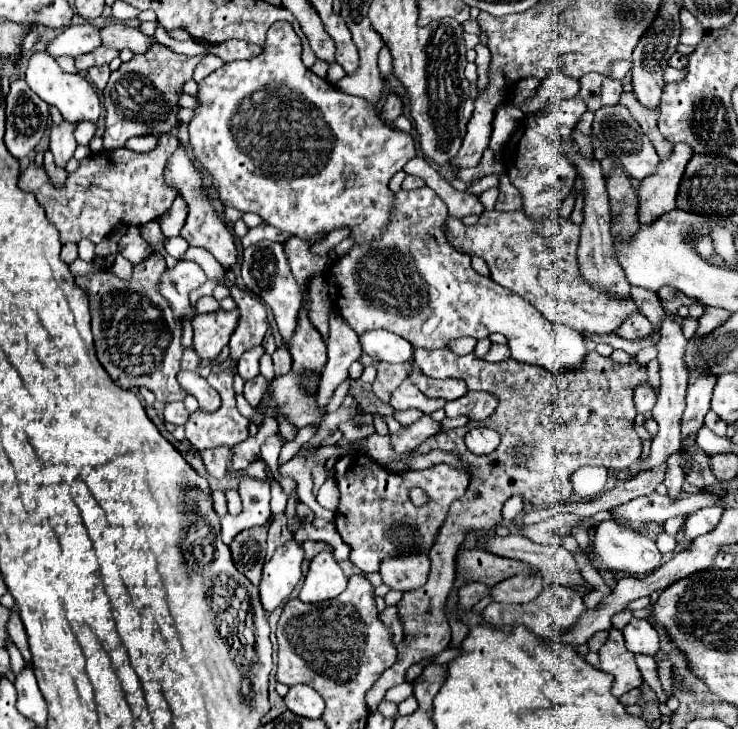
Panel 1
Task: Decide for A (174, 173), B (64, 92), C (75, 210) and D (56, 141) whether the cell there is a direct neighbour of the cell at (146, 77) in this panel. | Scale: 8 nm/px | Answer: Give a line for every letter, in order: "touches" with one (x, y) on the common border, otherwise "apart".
A: apart
B: touches (101, 101)
C: touches (114, 148)
D: apart

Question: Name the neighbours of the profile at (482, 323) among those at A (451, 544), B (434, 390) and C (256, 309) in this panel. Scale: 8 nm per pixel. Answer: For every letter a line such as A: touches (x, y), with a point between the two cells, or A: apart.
A: touches (547, 369)
B: apart
C: apart

